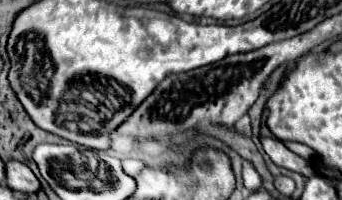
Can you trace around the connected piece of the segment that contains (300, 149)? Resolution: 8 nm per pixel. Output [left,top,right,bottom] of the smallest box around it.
[283,141,315,161]

